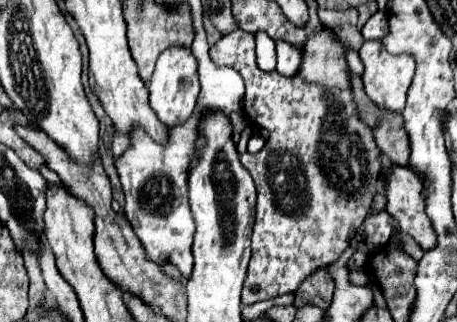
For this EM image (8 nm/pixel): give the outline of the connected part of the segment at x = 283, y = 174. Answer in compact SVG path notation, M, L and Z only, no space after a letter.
M324 27L320 33L306 39L302 47L302 63L294 77L284 77L278 71L260 71L256 65L254 35L242 29L222 35L222 39L210 47L210 59L216 65L232 67L242 75L246 83L244 111L252 125L264 127L270 133L266 145L256 155L240 155L242 165L252 175L258 191L252 259L242 289L242 303L250 305L258 299L274 299L296 291L310 273L330 265L346 251L350 237L354 237L354 229L362 225L372 205L382 169L382 151L376 147L372 129L358 115L350 91L350 73L346 71L346 51L330 27Z

